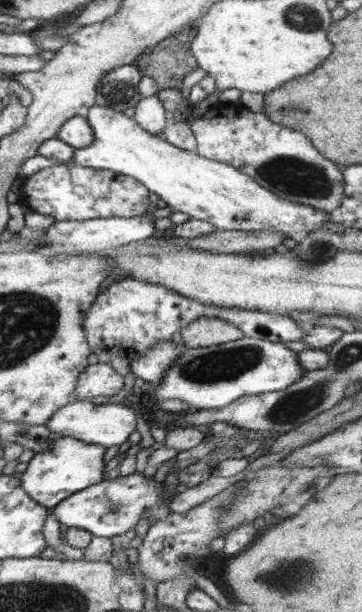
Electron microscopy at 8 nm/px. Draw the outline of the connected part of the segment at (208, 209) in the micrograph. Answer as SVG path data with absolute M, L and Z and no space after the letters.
M93 105L88 108L85 118L93 130L95 141L91 145L76 149L71 162L57 162L38 153L21 164L18 177L28 178L43 168L55 165L113 171L144 184L147 190L163 199L173 212L184 212L190 218L207 221L223 231L281 232L293 239L334 222L331 213L285 200L230 164L209 160L196 152L169 144L161 136L143 130L133 117L123 112Z

